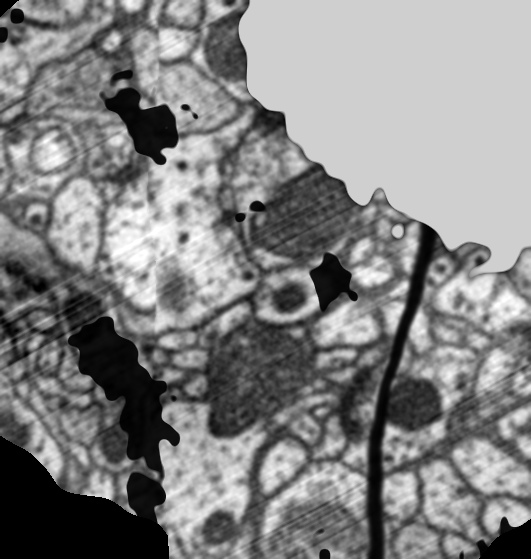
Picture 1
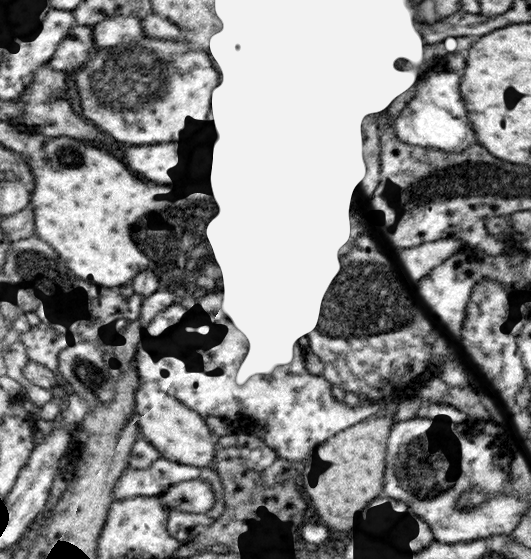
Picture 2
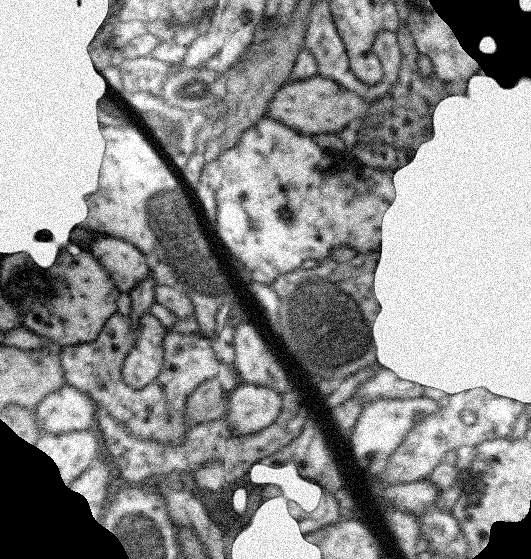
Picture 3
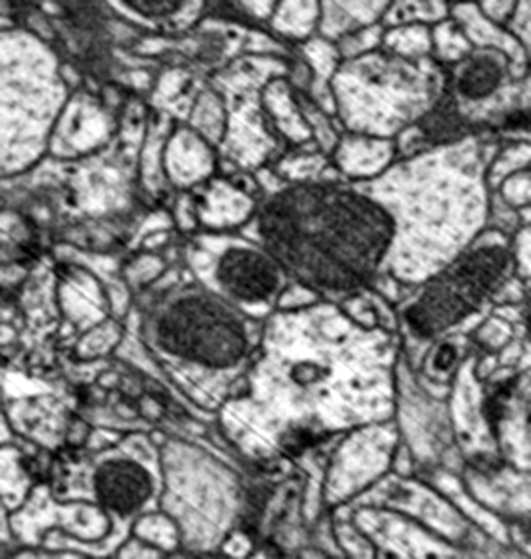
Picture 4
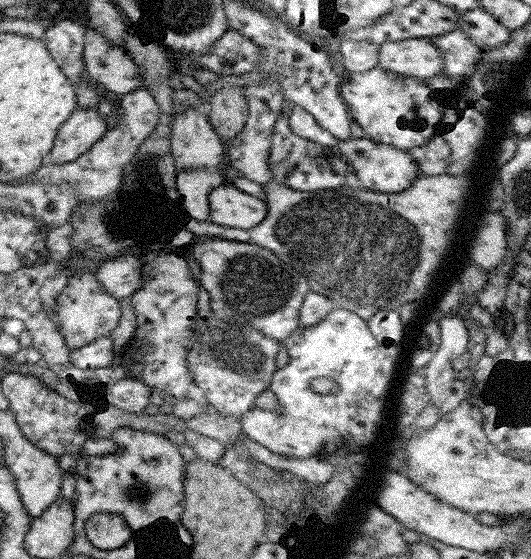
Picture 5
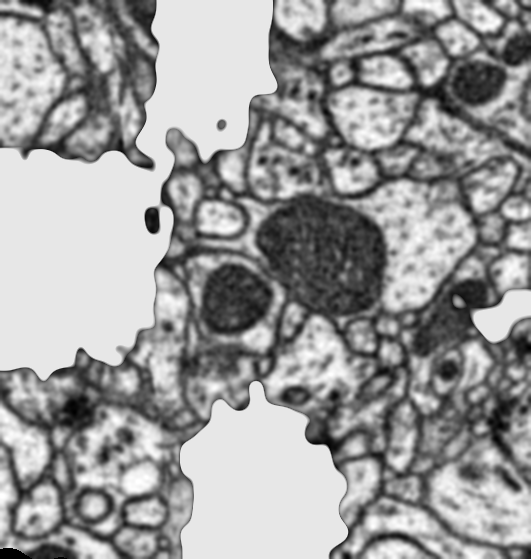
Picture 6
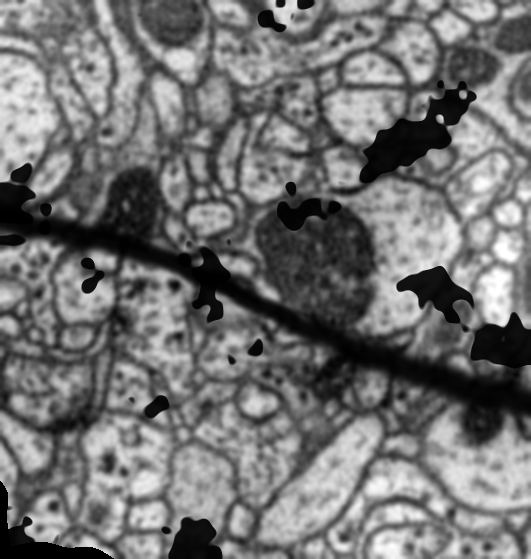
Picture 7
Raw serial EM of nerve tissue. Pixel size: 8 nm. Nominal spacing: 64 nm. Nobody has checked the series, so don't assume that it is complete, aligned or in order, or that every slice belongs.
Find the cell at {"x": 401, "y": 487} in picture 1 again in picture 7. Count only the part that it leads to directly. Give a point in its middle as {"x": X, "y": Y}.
{"x": 292, "y": 2}

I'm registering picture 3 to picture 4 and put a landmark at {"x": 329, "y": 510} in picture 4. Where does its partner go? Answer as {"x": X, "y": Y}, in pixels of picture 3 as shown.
{"x": 382, "y": 97}

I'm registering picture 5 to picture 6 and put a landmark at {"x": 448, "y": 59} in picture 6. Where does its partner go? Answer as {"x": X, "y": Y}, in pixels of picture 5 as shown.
{"x": 470, "y": 51}

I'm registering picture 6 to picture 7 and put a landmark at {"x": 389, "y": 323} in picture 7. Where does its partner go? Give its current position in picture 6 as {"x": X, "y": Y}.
{"x": 399, "y": 308}

